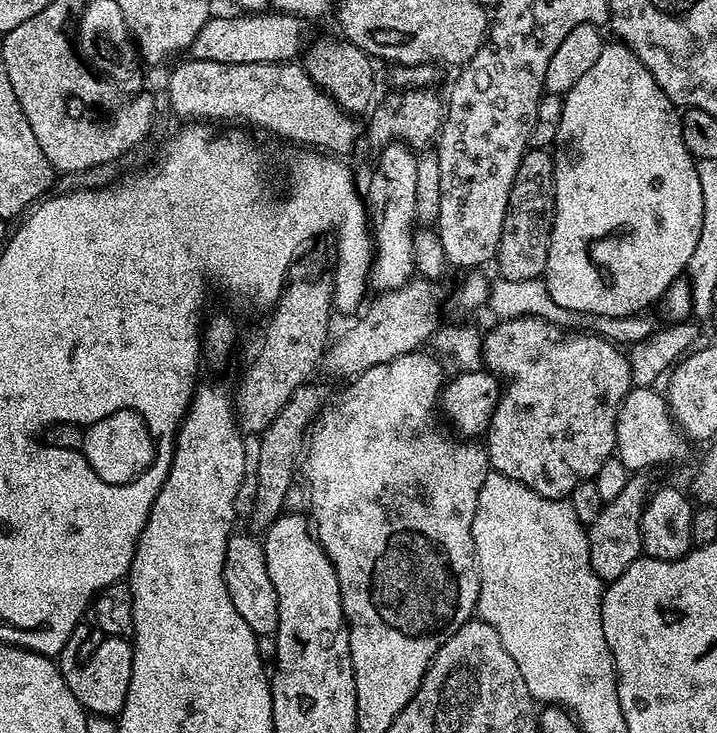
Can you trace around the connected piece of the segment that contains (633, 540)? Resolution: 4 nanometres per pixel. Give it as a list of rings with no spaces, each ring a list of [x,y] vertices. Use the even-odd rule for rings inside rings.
[[[644,474],[629,475],[622,492],[613,501],[605,503],[602,514],[598,514],[594,523],[587,525],[590,566],[600,580],[605,582],[616,580],[634,561],[640,559],[642,555],[640,519],[649,495],[650,487],[648,488],[648,480]]]

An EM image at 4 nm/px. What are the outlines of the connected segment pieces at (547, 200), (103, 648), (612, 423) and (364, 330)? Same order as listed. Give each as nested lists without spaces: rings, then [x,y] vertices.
[[[529,147],[514,178],[498,253],[499,275],[505,280],[538,279],[547,273],[552,227],[556,217],[556,161],[553,153]]]
[[[92,626],[78,627],[60,651],[58,663],[66,686],[70,686],[85,712],[93,716],[119,717],[132,673],[132,645],[125,637],[101,635]]]
[[[538,316],[508,319],[508,332],[512,332],[512,336],[516,336],[516,344],[504,344],[504,348],[516,348],[516,352],[508,352],[508,356],[512,356],[512,364],[508,364],[508,372],[516,372],[516,383],[507,382],[486,433],[486,441],[488,440],[486,451],[489,465],[495,471],[522,482],[530,490],[534,490],[551,500],[563,500],[571,497],[572,492],[583,480],[595,478],[599,470],[602,469],[602,464],[614,456],[616,450],[616,416],[620,413],[620,403],[627,398],[628,393],[634,387],[629,353],[621,345],[612,343],[606,337],[596,335],[591,330],[584,330],[584,332],[563,331],[566,330],[561,325]]]
[[[413,278],[393,292],[377,295],[377,300],[367,305],[368,313],[345,336],[337,340],[335,337],[324,349],[322,368],[336,376],[352,376],[366,371],[370,366],[378,366],[421,349],[440,325],[438,314],[444,302],[443,294],[436,283]]]

